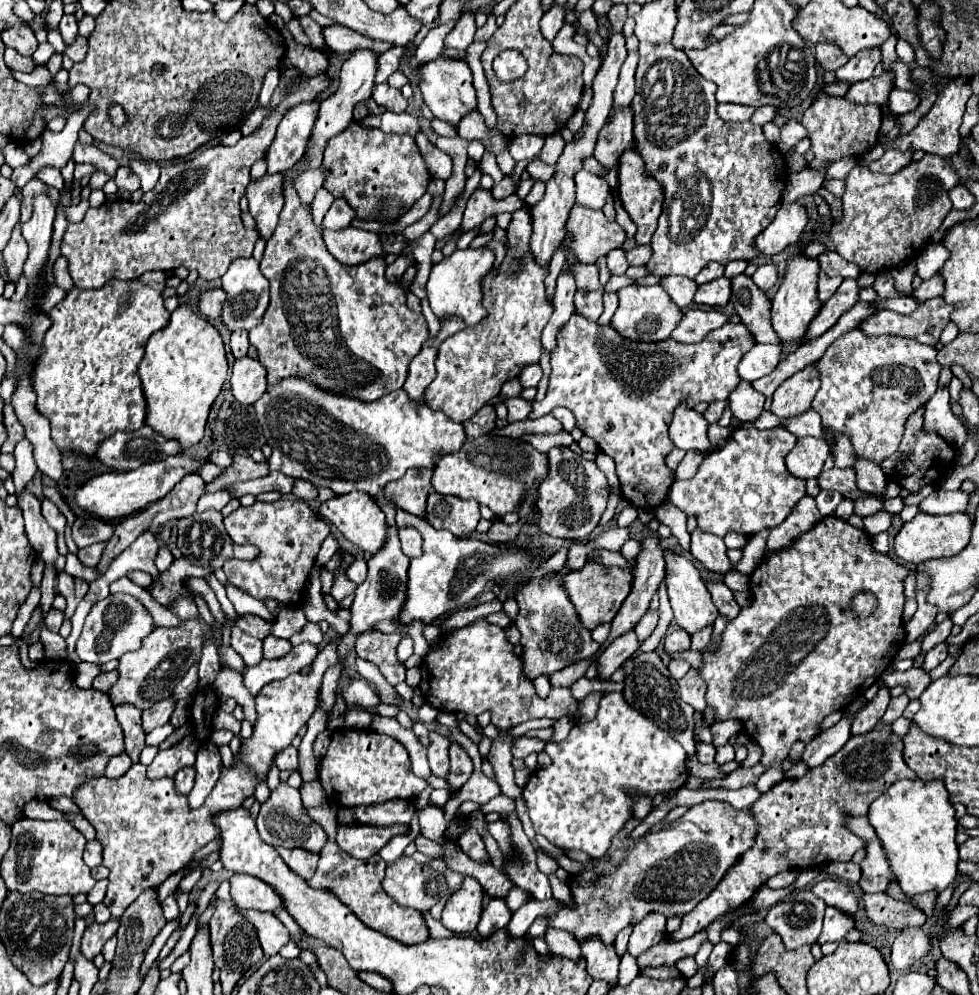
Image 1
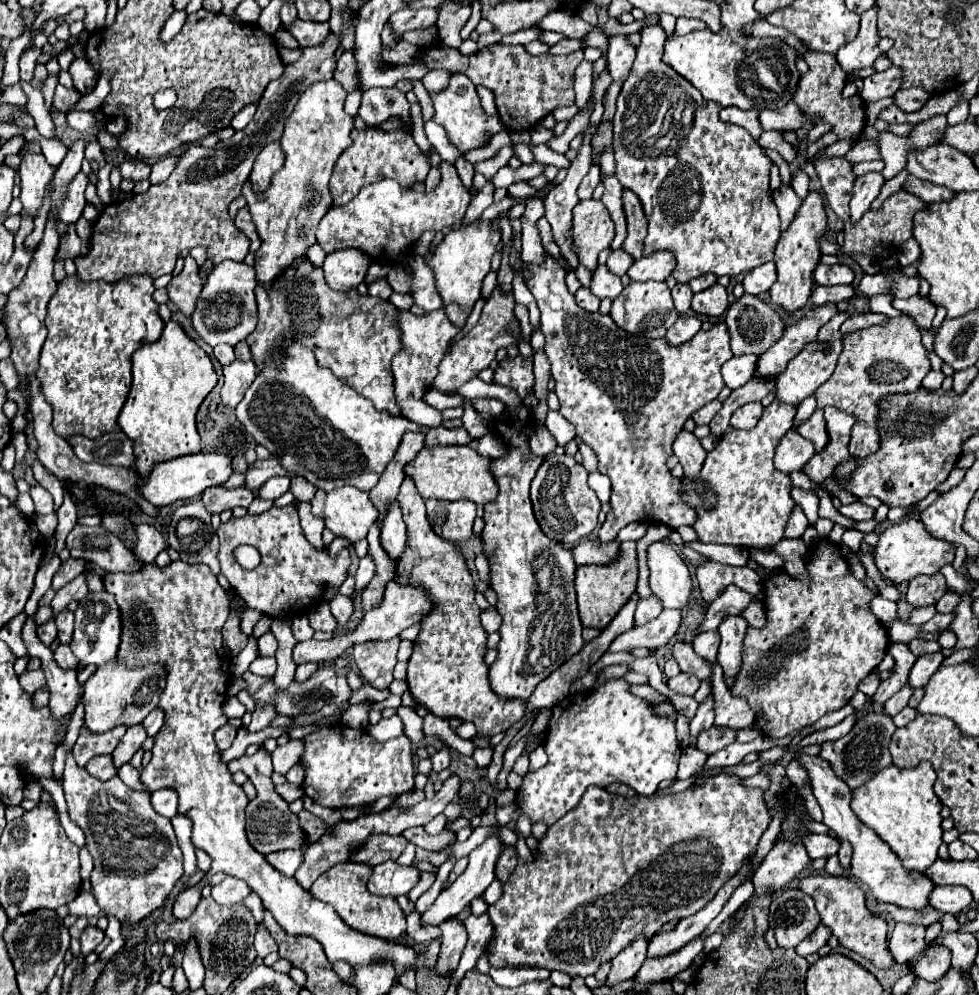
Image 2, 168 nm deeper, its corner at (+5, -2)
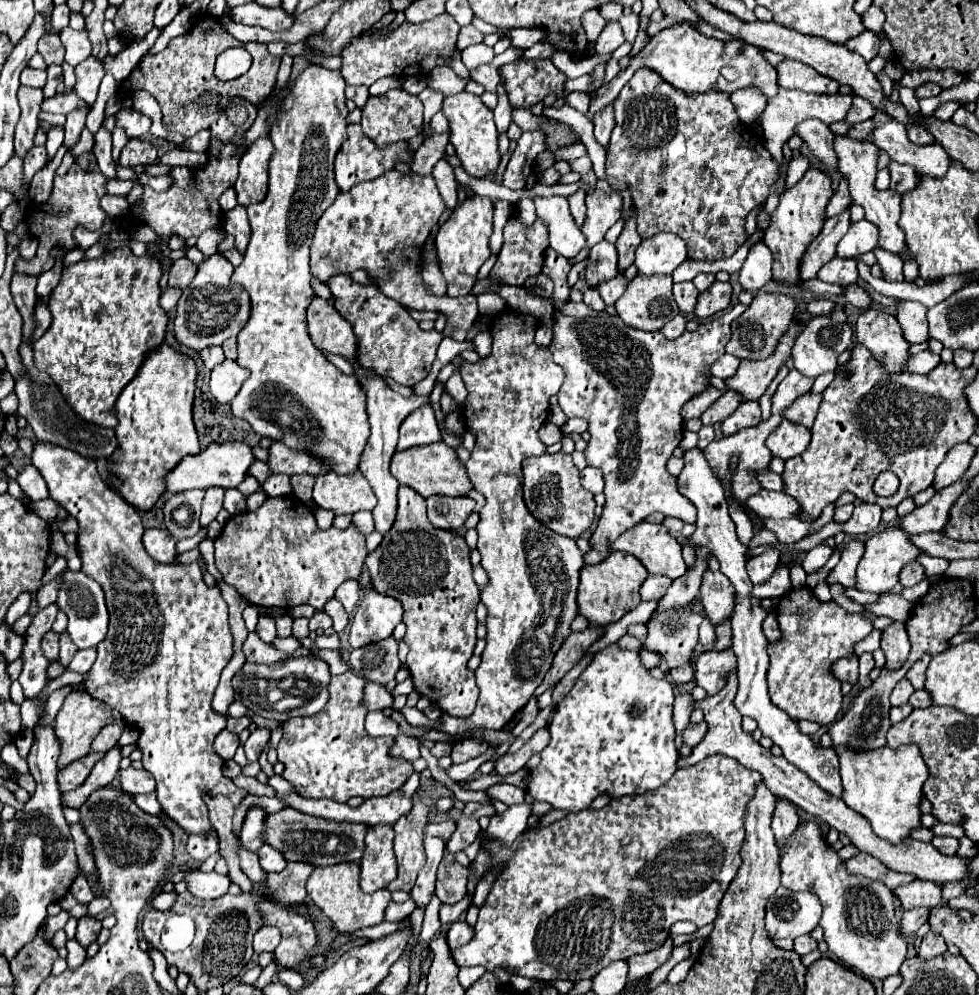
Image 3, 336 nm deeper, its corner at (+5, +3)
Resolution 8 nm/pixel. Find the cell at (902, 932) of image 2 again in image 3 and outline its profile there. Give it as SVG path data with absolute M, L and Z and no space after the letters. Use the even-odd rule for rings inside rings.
M927 907L905 911L903 919L901 919L901 935L907 935L907 937L913 935L927 921L927 915L929 915Z

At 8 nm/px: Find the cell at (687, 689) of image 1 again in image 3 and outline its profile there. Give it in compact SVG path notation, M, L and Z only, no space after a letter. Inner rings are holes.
M687 663L687 665L683 665L683 667L671 669L671 671L669 671L669 675L671 675L671 679L673 679L673 683L675 683L675 685L683 685L683 683L693 681L693 667Z

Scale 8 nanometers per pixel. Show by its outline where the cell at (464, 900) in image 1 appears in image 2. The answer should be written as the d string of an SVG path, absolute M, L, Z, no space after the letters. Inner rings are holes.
M455 918L445 920L441 926L441 950L439 950L439 958L437 958L437 966L435 966L435 974L445 978L449 976L461 958L461 952L465 948L467 942L467 932L463 922L457 922Z

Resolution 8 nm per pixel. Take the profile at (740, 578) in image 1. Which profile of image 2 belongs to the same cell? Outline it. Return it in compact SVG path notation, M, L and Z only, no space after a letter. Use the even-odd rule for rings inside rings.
M735 584L727 586L727 590L715 602L711 602L711 606L709 606L707 614L705 614L705 620L701 624L701 632L717 630L719 624L723 622L723 618L727 618L727 616L739 616L753 600L763 602L763 594L751 596L745 590L737 588Z

